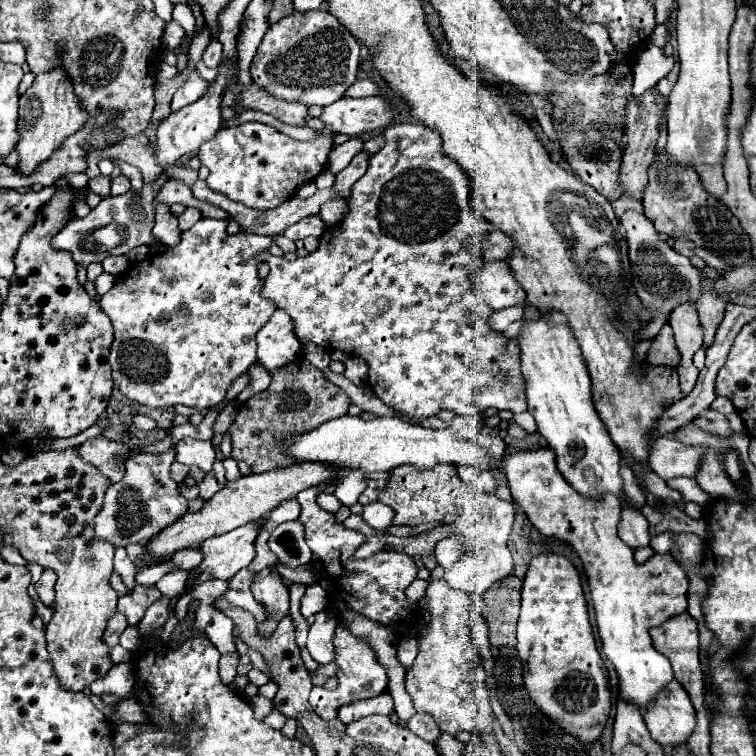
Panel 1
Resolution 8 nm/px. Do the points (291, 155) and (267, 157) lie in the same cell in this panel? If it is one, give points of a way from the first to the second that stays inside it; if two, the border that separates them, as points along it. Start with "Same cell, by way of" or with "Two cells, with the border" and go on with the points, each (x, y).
Same cell, by way of (280, 158)

